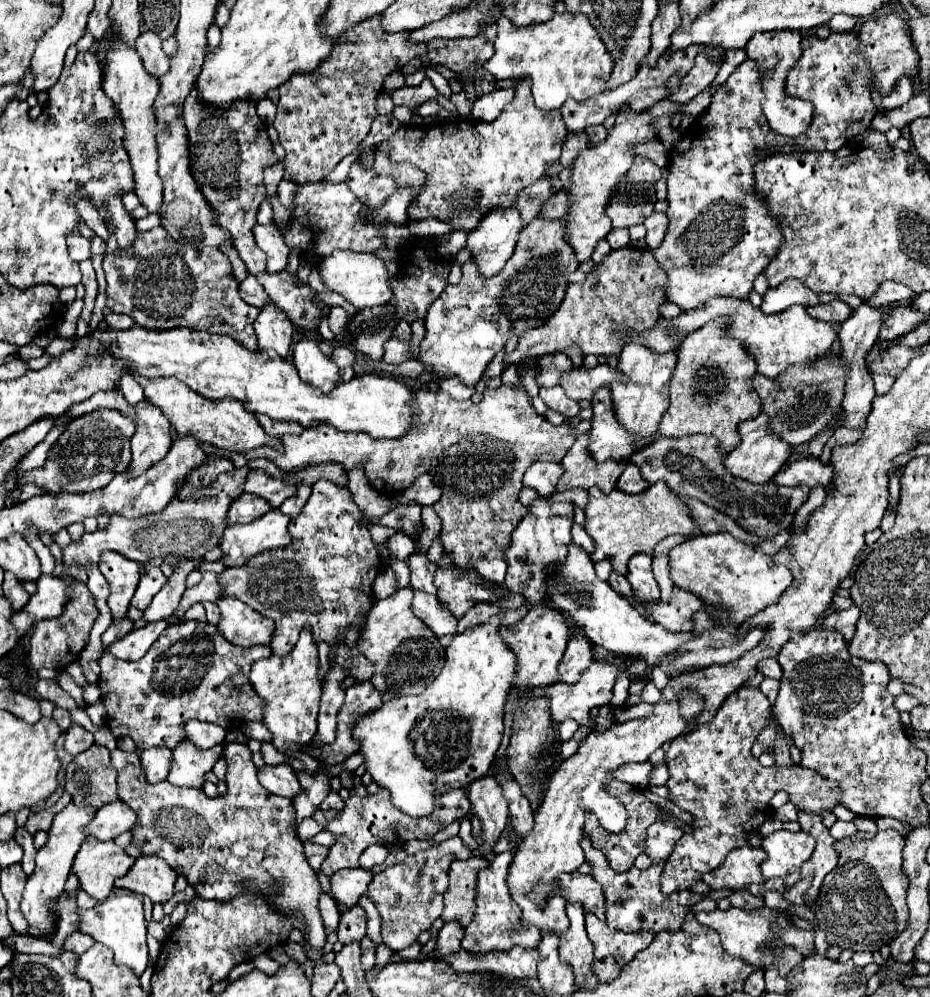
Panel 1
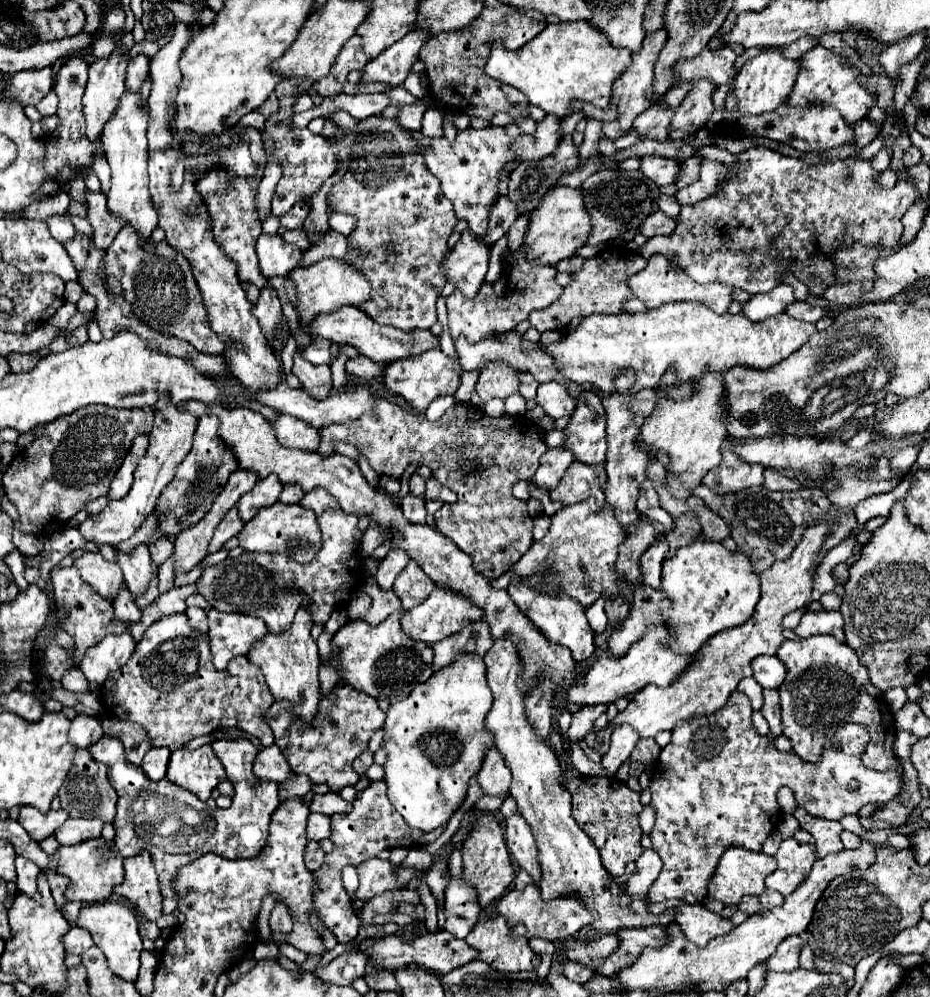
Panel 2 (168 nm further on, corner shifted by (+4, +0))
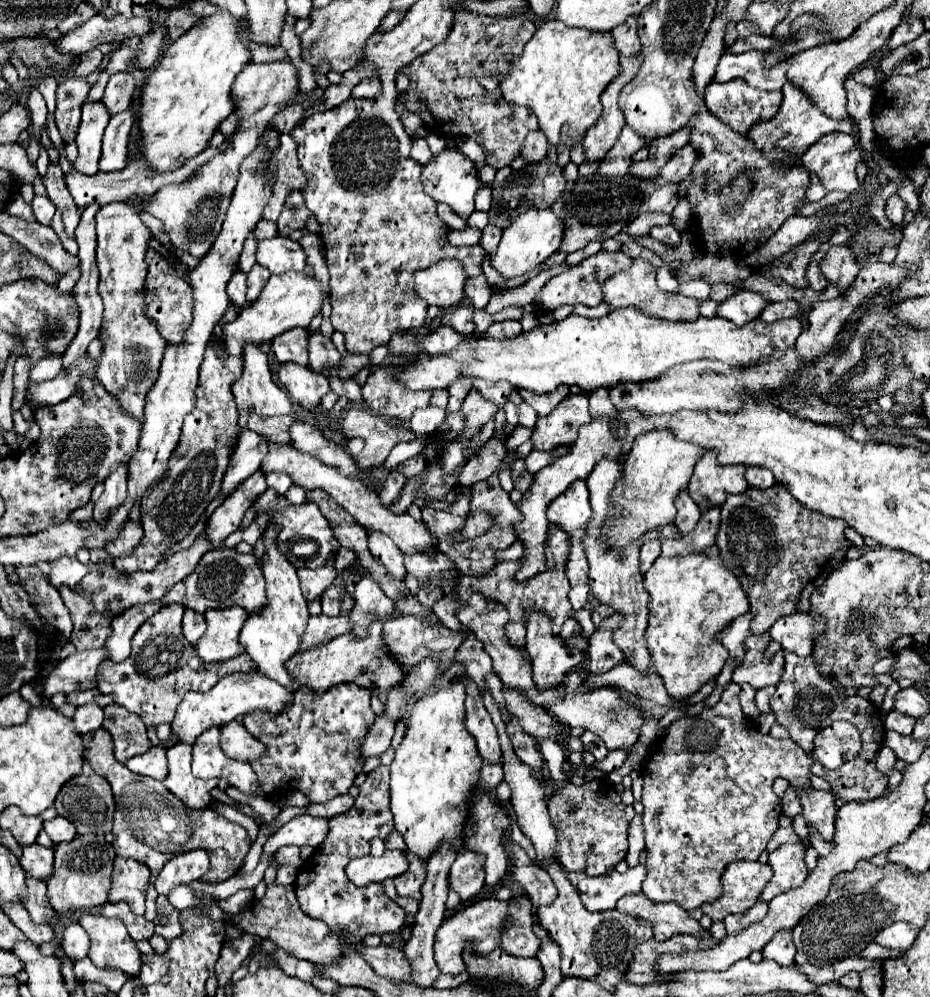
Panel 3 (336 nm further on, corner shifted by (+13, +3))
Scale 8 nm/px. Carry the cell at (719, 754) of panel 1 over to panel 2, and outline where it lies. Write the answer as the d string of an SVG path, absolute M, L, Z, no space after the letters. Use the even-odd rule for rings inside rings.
M733 691L727 705L715 711L709 717L697 717L695 721L680 721L674 727L671 743L661 749L659 765L661 773L653 777L651 781L651 805L657 811L655 825L651 829L651 841L653 849L663 859L663 871L657 877L657 881L649 889L649 901L667 901L667 899L681 899L685 903L701 903L707 895L707 883L713 875L721 855L737 845L741 849L761 851L761 845L765 837L777 827L779 821L779 805L775 799L775 793L779 787L789 787L797 803L813 817L821 819L835 819L839 821L845 815L855 815L863 805L867 803L881 803L885 805L897 795L899 779L895 771L877 773L873 769L867 769L861 765L861 753L865 751L865 745L869 741L869 733L861 725L843 725L843 739L845 739L845 751L837 751L831 747L825 747L821 763L813 765L803 761L795 753L781 753L773 747L769 747L767 737L761 737L751 721L753 709L749 699ZM857 779L857 789L849 789L849 781Z

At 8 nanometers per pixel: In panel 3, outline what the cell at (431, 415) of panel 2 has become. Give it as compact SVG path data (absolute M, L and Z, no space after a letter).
M426 406L426 408L416 410L416 412L412 414L408 426L410 426L410 430L412 430L416 436L428 436L440 426L444 414L446 414L446 412L442 412L442 410L438 410L438 408Z

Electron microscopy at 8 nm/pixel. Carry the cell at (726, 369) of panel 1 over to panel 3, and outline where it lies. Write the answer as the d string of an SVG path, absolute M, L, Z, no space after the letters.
M652 430L638 436L628 460L622 464L622 478L616 488L612 488L612 516L604 522L604 532L600 534L608 548L622 548L638 540L642 534L666 526L676 518L674 498L682 488L688 486L696 462L702 458L704 450L696 444L678 440L670 430Z

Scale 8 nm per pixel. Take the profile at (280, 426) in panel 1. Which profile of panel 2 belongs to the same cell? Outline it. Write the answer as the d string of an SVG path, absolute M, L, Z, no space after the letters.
M279 415L277 423L271 423L277 433L277 439L285 447L315 451L319 441L319 431L309 427L309 423L293 417L293 415Z

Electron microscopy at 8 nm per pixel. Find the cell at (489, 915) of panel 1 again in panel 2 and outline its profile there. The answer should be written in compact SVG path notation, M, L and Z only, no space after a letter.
M489 915L479 917L471 933L465 937L469 947L475 947L479 951L479 959L487 965L499 969L499 971L523 971L523 969L535 969L539 965L539 955L529 947L529 941L523 931L523 923L511 925L501 915Z

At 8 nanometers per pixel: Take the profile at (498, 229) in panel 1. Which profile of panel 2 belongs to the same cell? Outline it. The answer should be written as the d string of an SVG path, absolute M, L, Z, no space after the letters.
M465 229L445 259L447 281L453 281L465 297L473 297L489 269L489 255L491 247L483 239L473 239L469 229Z

